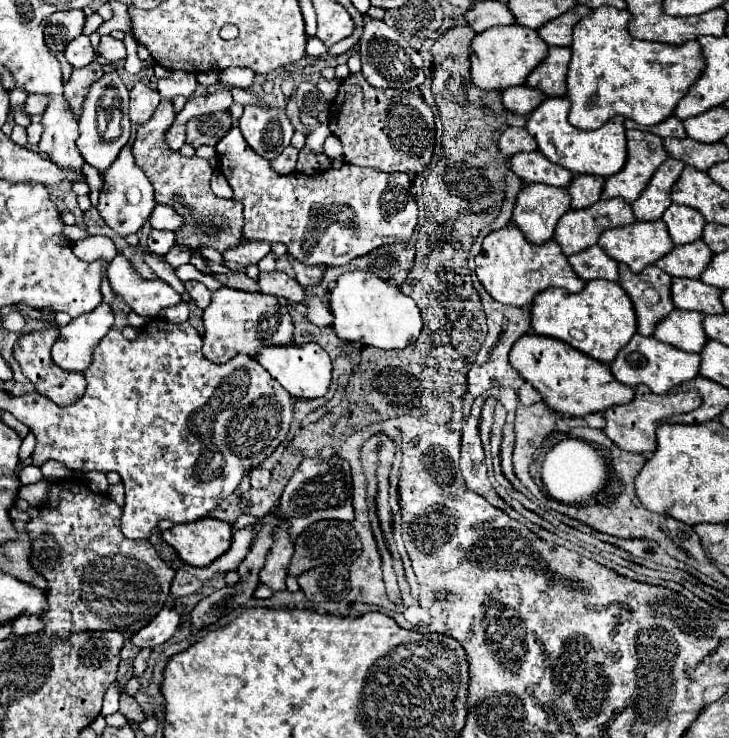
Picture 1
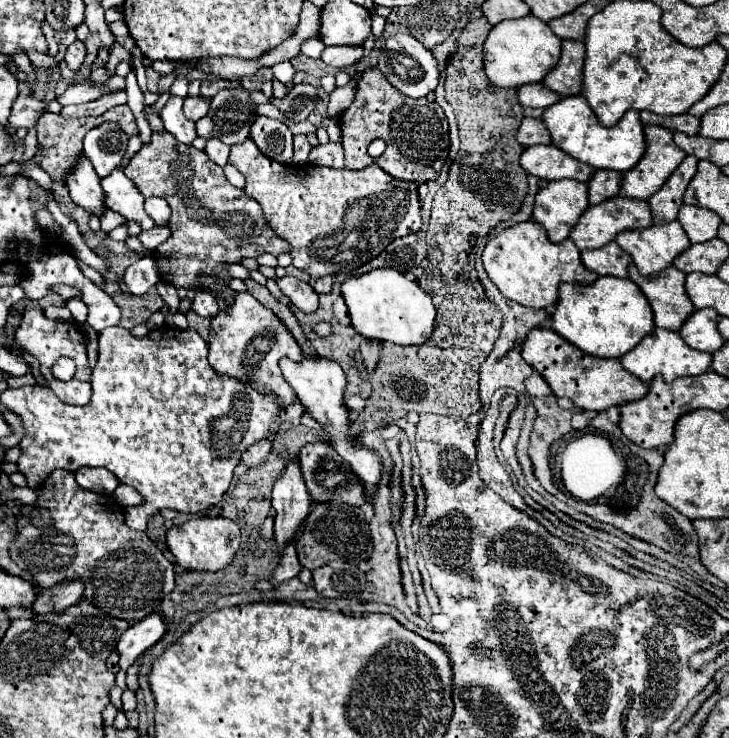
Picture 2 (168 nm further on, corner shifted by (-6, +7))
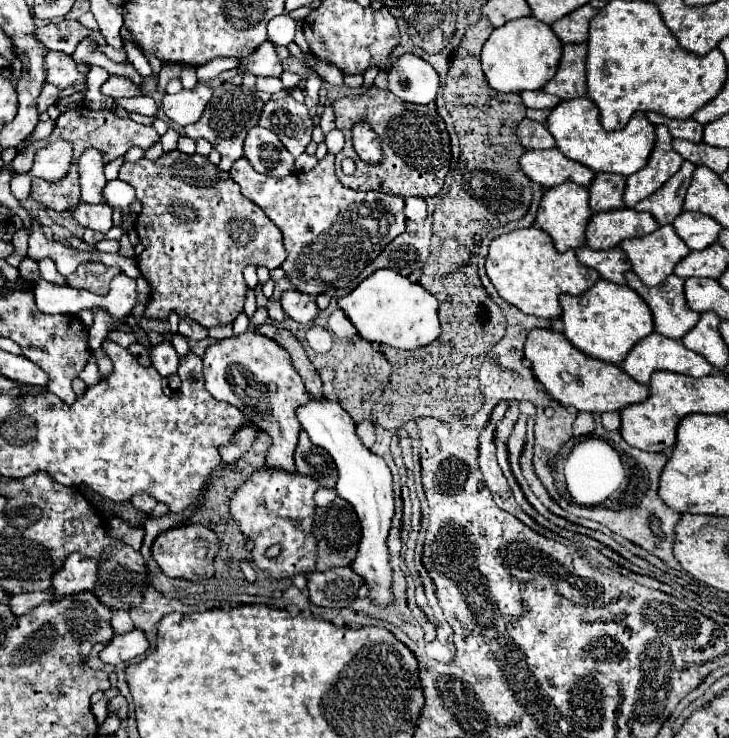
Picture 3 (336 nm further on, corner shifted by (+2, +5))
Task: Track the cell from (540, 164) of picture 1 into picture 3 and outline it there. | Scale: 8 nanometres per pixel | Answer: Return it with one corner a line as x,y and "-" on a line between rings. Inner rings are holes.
557,148
549,150
527,150
519,160
521,170
543,188
553,188
563,182
575,182
579,186
589,186
595,172
579,162
565,158

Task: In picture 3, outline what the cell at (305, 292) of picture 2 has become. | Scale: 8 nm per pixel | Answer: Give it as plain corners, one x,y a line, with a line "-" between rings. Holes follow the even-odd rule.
285,290
281,294
281,306
289,318
301,324
311,324
319,312
315,298
309,298
299,290

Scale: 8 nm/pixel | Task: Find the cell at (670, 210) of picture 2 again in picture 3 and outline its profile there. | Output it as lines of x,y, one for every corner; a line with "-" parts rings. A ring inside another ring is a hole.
683,162
681,170
677,174
673,174
673,178
669,178
669,182
665,182
665,186
661,186
649,198
641,200
635,206
635,210
649,212
659,222
659,226
671,224
683,210
683,198
689,188
693,170
695,170
695,164

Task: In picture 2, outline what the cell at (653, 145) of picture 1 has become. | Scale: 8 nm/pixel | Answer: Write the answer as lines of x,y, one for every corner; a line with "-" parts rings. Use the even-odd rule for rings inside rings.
645,126
645,142
647,142
647,152
645,152
645,156
641,158
641,162
635,168
631,168
629,172
623,174
623,184
621,184
619,196
635,198
635,200
651,198
665,184
665,180
675,172
675,168
683,162
683,158
687,156
673,142
671,130
667,130
663,126

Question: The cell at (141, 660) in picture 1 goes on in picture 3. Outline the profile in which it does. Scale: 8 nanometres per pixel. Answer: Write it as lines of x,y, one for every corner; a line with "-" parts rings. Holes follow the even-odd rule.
119,696
119,698
113,698
111,702
109,702
109,710
113,710
121,720
123,718
127,718
127,710
129,710
129,706
127,706
127,700
123,698
123,696

